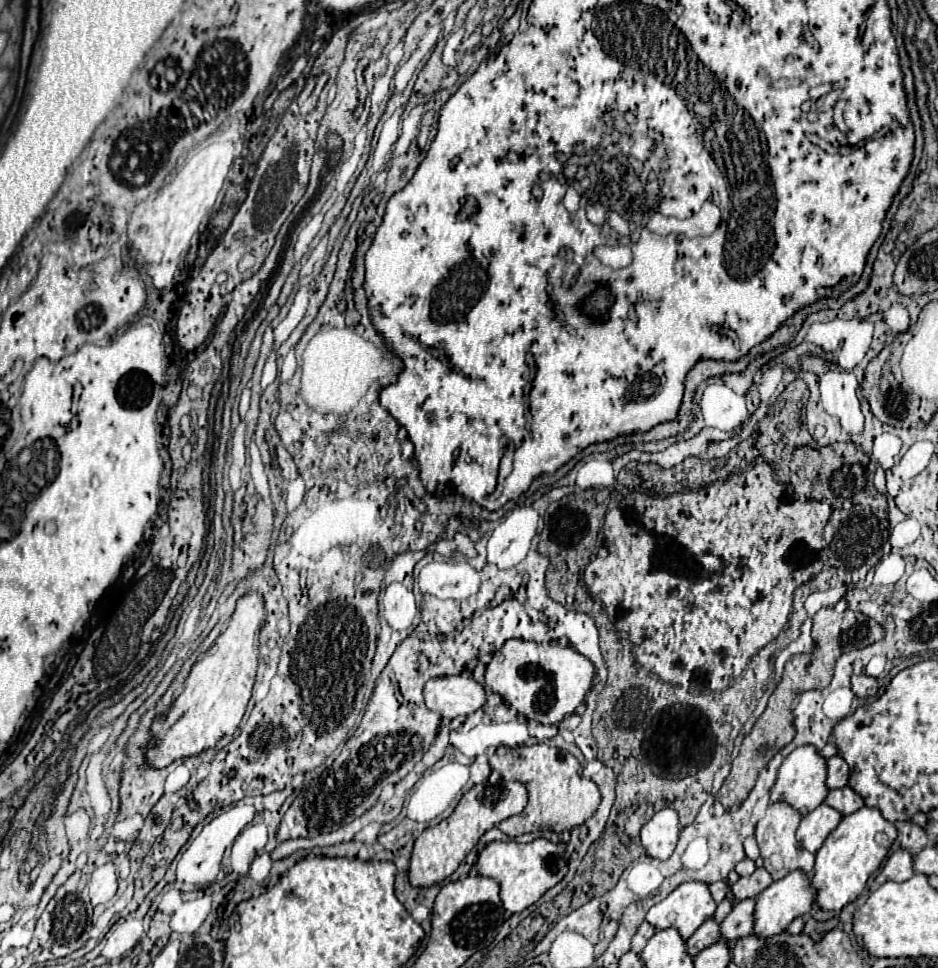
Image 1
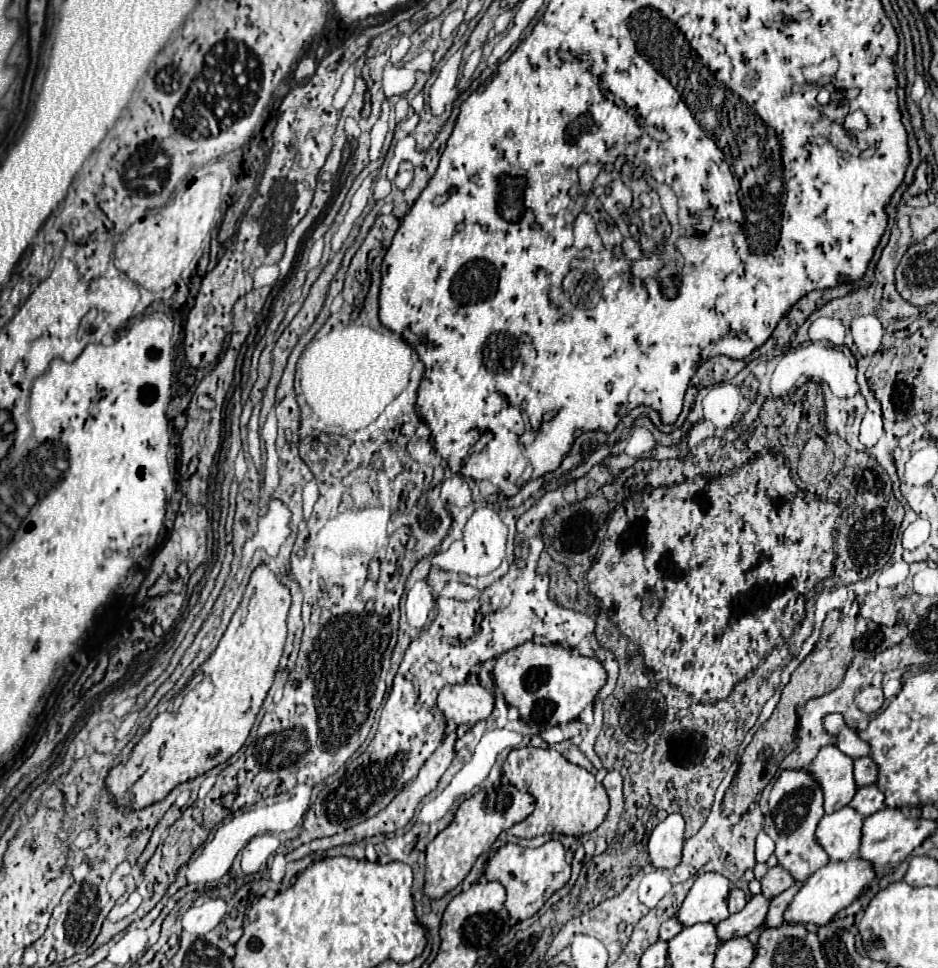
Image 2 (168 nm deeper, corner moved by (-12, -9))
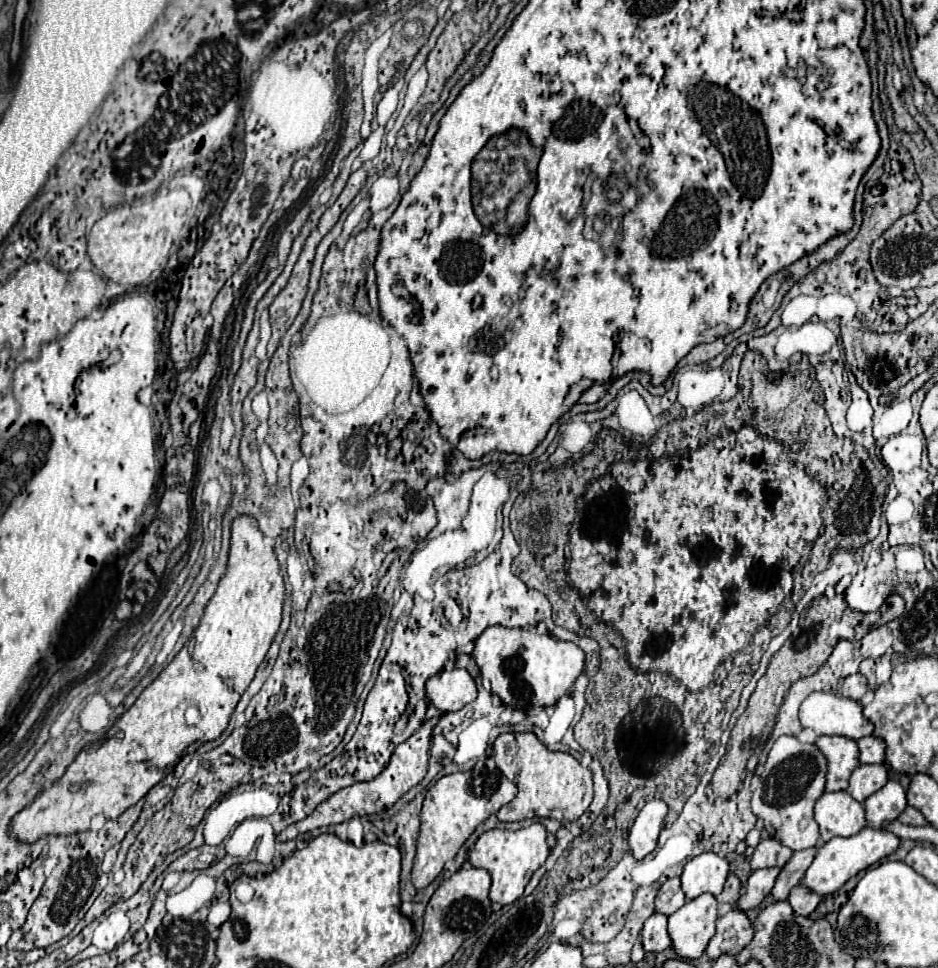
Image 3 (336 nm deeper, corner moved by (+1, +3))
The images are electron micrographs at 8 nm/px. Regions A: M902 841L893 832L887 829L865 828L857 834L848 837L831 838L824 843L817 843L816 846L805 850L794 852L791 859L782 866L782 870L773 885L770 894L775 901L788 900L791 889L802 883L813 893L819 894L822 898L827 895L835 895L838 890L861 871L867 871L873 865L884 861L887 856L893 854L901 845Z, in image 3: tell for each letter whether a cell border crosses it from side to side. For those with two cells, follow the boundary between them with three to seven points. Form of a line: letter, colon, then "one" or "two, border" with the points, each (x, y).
A: two, border (821, 843), (812, 862), (804, 872), (800, 880), (801, 882)

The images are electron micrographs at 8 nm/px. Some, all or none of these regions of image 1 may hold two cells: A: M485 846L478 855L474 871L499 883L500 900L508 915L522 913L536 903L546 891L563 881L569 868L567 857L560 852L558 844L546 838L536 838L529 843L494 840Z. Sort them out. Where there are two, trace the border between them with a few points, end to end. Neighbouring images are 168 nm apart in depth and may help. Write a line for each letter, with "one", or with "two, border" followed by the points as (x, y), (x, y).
A: one

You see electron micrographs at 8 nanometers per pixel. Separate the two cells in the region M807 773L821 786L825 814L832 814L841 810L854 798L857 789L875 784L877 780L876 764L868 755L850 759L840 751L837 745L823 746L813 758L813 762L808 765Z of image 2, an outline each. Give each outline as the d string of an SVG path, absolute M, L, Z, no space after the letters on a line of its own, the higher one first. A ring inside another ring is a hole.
M837 745L823 746L808 765L807 773L821 786L825 814L841 810L856 794L853 759Z
M867 755L853 759L853 775L856 788L875 784L877 780L877 767L873 760Z

